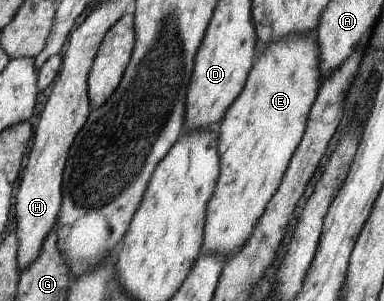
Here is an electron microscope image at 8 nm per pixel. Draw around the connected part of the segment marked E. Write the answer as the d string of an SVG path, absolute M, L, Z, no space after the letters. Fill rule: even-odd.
M314 33L307 34L294 34L293 36L287 36L283 40L278 42L271 42L264 49L263 52L258 52L254 59L253 67L249 72L246 84L244 85L243 91L239 94L239 97L228 107L226 114L224 115L223 122L219 127L218 134L218 145L217 155L219 155L220 170L219 177L216 179L213 193L211 194L210 200L207 202L206 220L204 227L204 238L202 247L206 249L209 254L219 254L225 257L225 261L229 257L233 257L251 237L254 232L255 224L259 221L259 218L263 215L263 212L267 209L267 204L271 201L271 198L275 195L275 192L281 185L285 170L302 140L306 123L308 120L308 113L310 112L311 106L315 101L316 95L318 94L320 85L322 84L320 71L318 70L318 49L316 48L316 39Z

